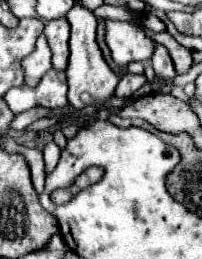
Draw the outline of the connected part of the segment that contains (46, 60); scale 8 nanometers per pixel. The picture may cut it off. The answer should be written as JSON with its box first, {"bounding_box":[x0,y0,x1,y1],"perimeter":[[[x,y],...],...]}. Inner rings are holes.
{"bounding_box":[22,34,52,86],"perimeter":[[[44,34],[38,36],[36,52],[30,54],[22,62],[22,66],[24,66],[24,72],[26,72],[26,84],[30,84],[30,86],[38,84],[40,82],[38,78],[42,78],[52,68],[52,52],[48,50],[48,42],[46,42]]]}

